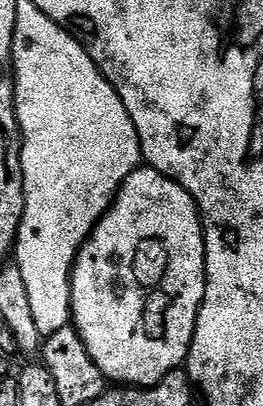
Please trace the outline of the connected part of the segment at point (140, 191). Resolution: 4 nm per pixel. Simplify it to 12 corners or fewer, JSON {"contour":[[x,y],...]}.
{"contour":[[141,165],[76,252],[72,318],[105,380],[185,366],[204,226]]}

